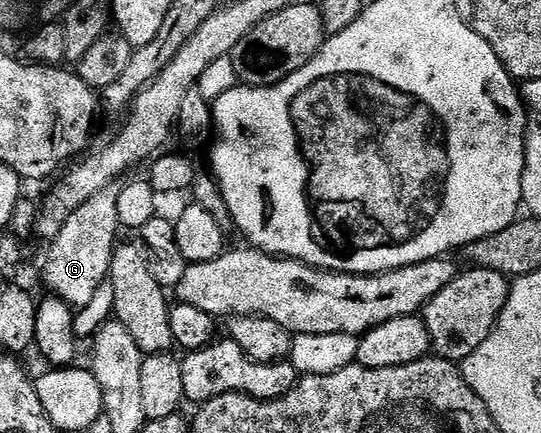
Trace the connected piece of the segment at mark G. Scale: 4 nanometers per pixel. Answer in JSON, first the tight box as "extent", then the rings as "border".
{"extent":[44,184,122,308],"border":[[[113,184],[102,188],[102,192],[90,196],[90,200],[86,200],[86,204],[82,204],[82,208],[78,208],[78,212],[74,212],[74,216],[70,216],[70,220],[66,220],[62,232],[58,232],[58,236],[51,239],[49,246],[52,247],[49,248],[48,259],[44,262],[44,286],[48,289],[46,291],[49,295],[60,298],[72,308],[81,308],[90,304],[94,298],[95,289],[103,281],[108,280],[108,269],[112,263],[112,253],[118,245],[116,233],[121,233],[122,230],[118,220],[119,195],[119,185]]]}

